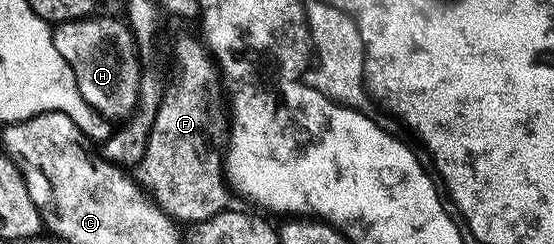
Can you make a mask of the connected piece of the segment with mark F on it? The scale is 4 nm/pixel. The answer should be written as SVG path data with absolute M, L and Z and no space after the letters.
M186 33L174 41L172 49L172 72L168 77L166 94L160 103L160 111L156 111L156 119L148 135L148 147L144 151L144 159L136 167L136 180L147 193L153 197L168 216L175 222L193 223L207 221L217 213L227 212L226 205L232 198L226 179L226 157L231 140L232 117L229 112L222 113L224 105L224 78L218 62L210 52L201 36L193 37Z

